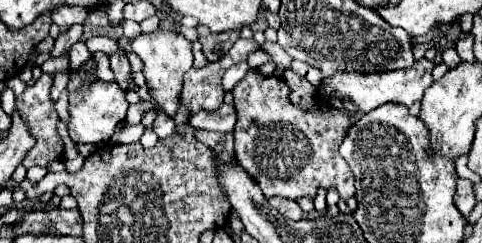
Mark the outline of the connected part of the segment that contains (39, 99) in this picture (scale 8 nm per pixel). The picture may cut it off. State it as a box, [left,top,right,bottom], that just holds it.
[17,73,63,169]

